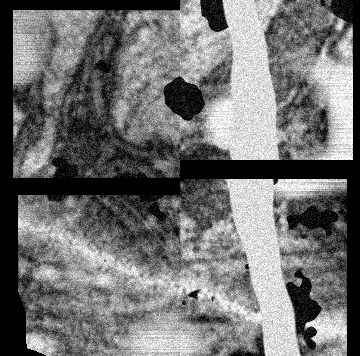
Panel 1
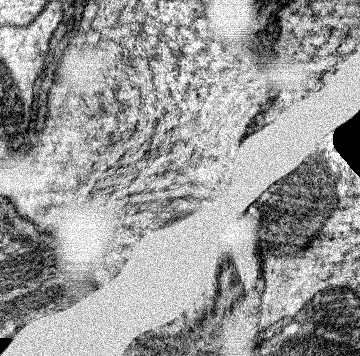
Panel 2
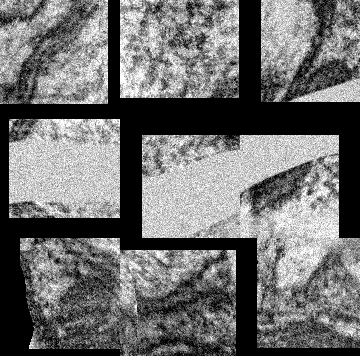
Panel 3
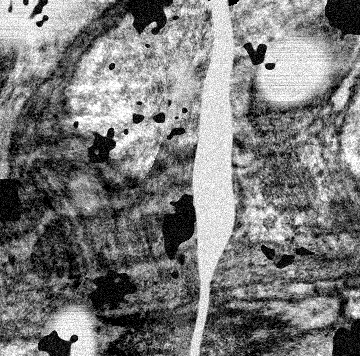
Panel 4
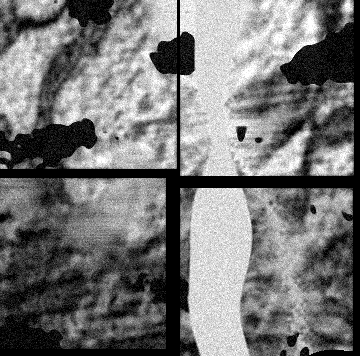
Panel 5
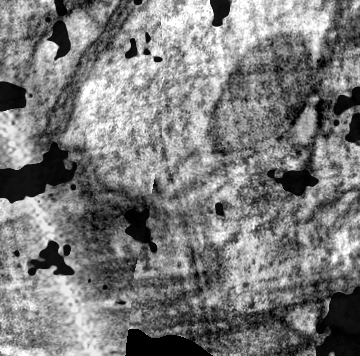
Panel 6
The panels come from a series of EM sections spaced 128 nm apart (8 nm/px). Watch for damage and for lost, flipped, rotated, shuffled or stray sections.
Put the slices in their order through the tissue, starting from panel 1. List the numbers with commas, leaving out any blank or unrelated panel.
1, 4, 6, 5, 3, 2

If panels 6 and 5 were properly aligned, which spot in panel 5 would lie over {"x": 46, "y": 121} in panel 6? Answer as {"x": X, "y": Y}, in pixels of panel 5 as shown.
{"x": 45, "y": 104}

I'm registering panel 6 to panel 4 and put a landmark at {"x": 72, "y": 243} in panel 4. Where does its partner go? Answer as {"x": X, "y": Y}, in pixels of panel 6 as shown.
{"x": 78, "y": 232}

